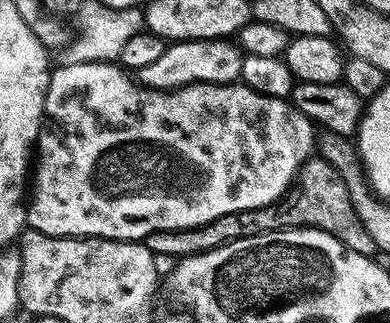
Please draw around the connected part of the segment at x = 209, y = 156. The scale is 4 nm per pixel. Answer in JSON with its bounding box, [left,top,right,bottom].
[26,61,318,242]

